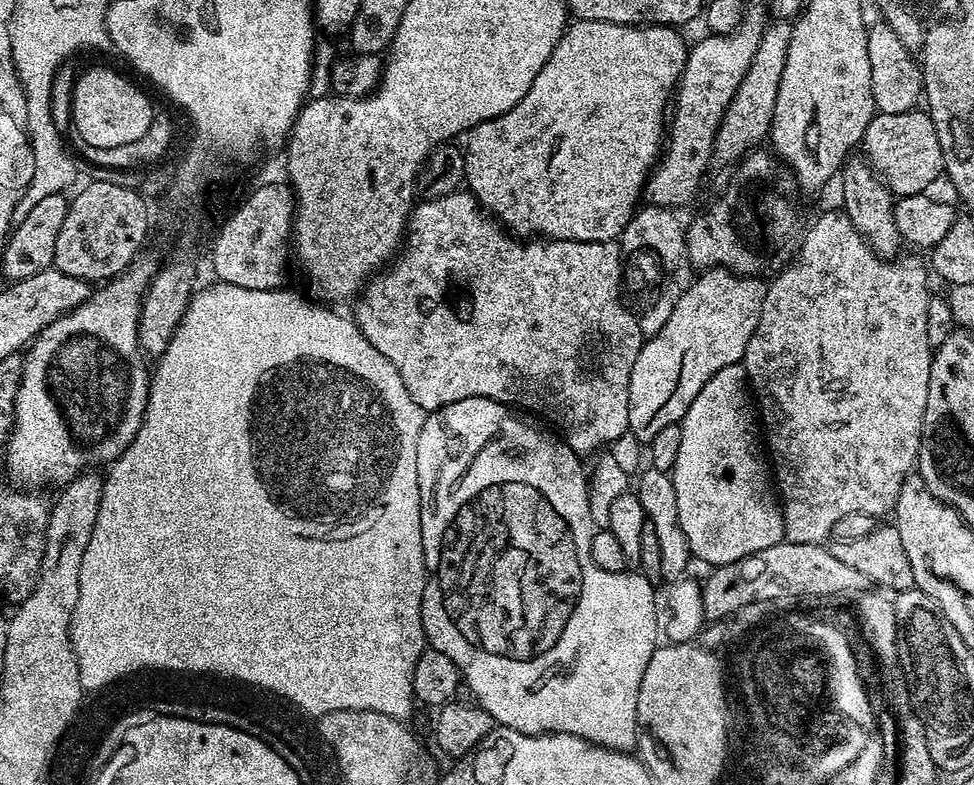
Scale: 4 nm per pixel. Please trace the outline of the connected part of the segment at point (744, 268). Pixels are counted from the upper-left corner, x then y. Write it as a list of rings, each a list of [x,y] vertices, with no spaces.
[[[753,150],[744,157],[743,160],[739,161],[735,165],[732,177],[728,180],[728,185],[720,192],[720,197],[705,210],[701,216],[696,216],[692,220],[692,225],[689,223],[687,225],[687,259],[693,260],[696,264],[704,264],[700,266],[720,266],[727,268],[730,272],[736,272],[739,276],[754,276],[757,278],[767,277],[769,274],[775,274],[785,267],[796,256],[798,252],[798,241],[802,236],[802,226],[800,230],[800,196],[801,193],[798,191],[798,185],[796,182],[796,177],[788,171],[787,167],[783,163],[778,162],[777,157],[773,155],[771,151],[765,150],[765,152],[760,152],[761,150]]]

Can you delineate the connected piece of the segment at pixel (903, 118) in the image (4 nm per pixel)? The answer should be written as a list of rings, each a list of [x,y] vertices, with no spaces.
[[[913,110],[902,114],[886,114],[881,112],[873,116],[870,126],[866,126],[866,134],[862,141],[863,155],[873,170],[880,175],[886,187],[892,191],[893,197],[913,196],[919,192],[927,193],[936,179],[941,179],[944,171],[942,146],[938,144],[938,130],[934,130],[934,122],[927,111]]]

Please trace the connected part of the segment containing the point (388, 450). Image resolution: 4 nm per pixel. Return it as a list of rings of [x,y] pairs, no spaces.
[[[212,282],[212,285],[210,285],[210,286],[209,286],[209,288],[204,288],[204,289],[202,289],[202,290],[201,290],[201,292],[200,292],[200,289],[199,289],[199,290],[196,290],[196,291],[193,291],[193,293],[192,293],[192,301],[191,301],[191,302],[189,302],[189,303],[188,303],[188,309],[187,309],[187,310],[186,310],[186,311],[184,311],[184,313],[183,313],[183,314],[182,314],[182,322],[178,322],[178,326],[177,326],[177,327],[176,327],[176,329],[175,329],[175,330],[174,330],[174,338],[170,338],[170,342],[169,342],[169,343],[168,343],[168,345],[167,345],[167,346],[166,346],[166,350],[165,350],[165,351],[164,351],[164,353],[162,353],[162,355],[161,355],[161,356],[159,356],[159,357],[158,357],[158,359],[157,359],[157,360],[156,360],[156,361],[155,361],[155,364],[156,364],[156,368],[155,368],[155,364],[154,364],[154,371],[153,371],[153,372],[152,372],[152,373],[151,373],[151,376],[150,376],[150,383],[149,383],[149,385],[148,385],[148,401],[147,401],[147,402],[146,402],[146,410],[145,410],[145,411],[144,411],[144,417],[143,417],[143,418],[142,418],[142,424],[141,424],[141,425],[140,425],[140,426],[138,426],[138,434],[134,434],[134,442],[130,442],[130,446],[126,446],[126,450],[125,450],[125,451],[124,451],[124,453],[123,453],[123,454],[121,454],[121,455],[120,455],[120,457],[118,457],[118,458],[117,458],[117,460],[113,460],[113,461],[112,461],[112,463],[111,463],[111,465],[110,465],[110,467],[109,467],[109,468],[108,468],[108,469],[107,469],[107,472],[106,472],[106,475],[105,475],[105,476],[104,476],[104,489],[103,489],[103,490],[102,490],[102,502],[101,502],[101,503],[100,503],[100,505],[99,505],[99,506],[98,506],[98,518],[97,518],[97,519],[96,519],[96,521],[95,521],[95,522],[94,522],[94,534],[90,534],[90,546],[86,546],[86,554],[82,554],[82,566],[81,566],[81,567],[80,567],[80,577],[79,577],[79,578],[78,578],[78,606],[74,606],[74,614],[73,614],[73,615],[72,615],[72,631],[71,631],[71,634],[72,634],[72,649],[73,649],[73,650],[74,650],[74,654],[75,654],[75,655],[76,655],[76,661],[77,661],[77,662],[78,662],[78,670],[79,670],[79,671],[80,671],[80,686],[81,686],[81,689],[84,689],[84,688],[85,688],[85,686],[87,686],[87,685],[97,685],[97,684],[104,684],[104,681],[108,681],[108,680],[112,680],[112,678],[113,678],[113,677],[117,677],[117,675],[119,675],[119,674],[121,674],[121,673],[122,673],[122,672],[128,672],[128,669],[132,669],[132,668],[136,668],[136,667],[137,667],[137,666],[139,666],[139,665],[171,665],[171,666],[173,666],[173,667],[178,667],[178,668],[200,668],[200,669],[215,669],[215,670],[216,670],[216,672],[227,672],[227,673],[232,673],[232,675],[233,675],[233,676],[240,676],[240,677],[243,677],[243,678],[244,678],[244,679],[245,679],[245,680],[252,680],[252,681],[255,681],[255,685],[258,685],[258,684],[262,684],[262,685],[268,685],[268,688],[274,688],[274,689],[276,689],[276,690],[277,690],[277,692],[282,692],[282,693],[287,693],[287,695],[288,695],[288,696],[290,696],[290,697],[291,697],[291,698],[292,698],[292,700],[296,700],[296,701],[299,701],[299,703],[300,703],[300,704],[302,704],[302,705],[304,705],[304,708],[308,708],[308,709],[312,709],[312,711],[314,711],[314,712],[322,712],[322,711],[327,711],[327,710],[329,710],[329,708],[349,708],[349,706],[351,706],[351,708],[352,708],[352,709],[354,709],[354,710],[372,710],[372,711],[374,711],[374,712],[377,712],[377,713],[378,713],[378,714],[386,714],[386,715],[387,715],[387,716],[389,716],[389,717],[390,717],[390,718],[394,718],[394,719],[395,719],[395,720],[398,720],[398,721],[403,721],[403,720],[404,720],[404,719],[405,719],[405,718],[408,718],[408,717],[404,717],[404,716],[408,716],[408,715],[410,715],[410,714],[411,714],[411,712],[412,712],[412,704],[413,704],[413,705],[414,705],[414,697],[413,697],[413,695],[412,695],[412,683],[413,683],[413,682],[414,682],[414,666],[416,666],[416,665],[417,665],[417,664],[418,664],[418,658],[419,658],[419,657],[420,657],[420,656],[421,656],[421,654],[423,654],[423,653],[424,653],[424,652],[425,652],[425,650],[426,650],[426,641],[425,641],[425,639],[424,639],[424,627],[423,627],[423,626],[422,626],[422,614],[421,614],[421,613],[420,613],[420,611],[421,611],[421,610],[422,610],[422,598],[423,598],[423,597],[424,597],[424,577],[425,577],[425,575],[426,575],[426,573],[425,573],[425,571],[424,571],[424,551],[423,551],[423,550],[422,550],[422,522],[421,522],[421,521],[420,521],[420,491],[419,491],[419,490],[418,490],[418,434],[422,434],[422,426],[423,426],[423,425],[424,425],[424,418],[425,418],[425,415],[426,415],[426,413],[425,413],[425,411],[424,411],[424,409],[423,409],[423,408],[420,408],[420,407],[419,407],[419,406],[418,406],[418,402],[414,402],[414,398],[410,398],[410,390],[406,390],[406,382],[402,382],[402,374],[398,374],[398,370],[394,370],[394,362],[390,362],[390,358],[386,358],[386,354],[378,354],[378,350],[374,350],[374,346],[370,346],[370,342],[366,342],[366,334],[362,334],[362,330],[361,330],[361,329],[360,329],[360,328],[359,328],[359,327],[358,327],[358,326],[357,326],[357,324],[356,324],[356,321],[355,321],[355,319],[352,319],[352,318],[349,318],[349,317],[348,317],[348,320],[347,320],[347,318],[346,318],[346,317],[344,317],[344,316],[339,316],[339,314],[338,314],[338,313],[336,313],[336,312],[331,312],[331,310],[330,310],[330,309],[328,309],[328,308],[331,308],[331,307],[328,307],[328,306],[321,306],[321,305],[320,305],[320,304],[319,304],[319,303],[316,303],[316,304],[317,304],[317,305],[316,305],[316,304],[311,304],[311,302],[310,302],[310,301],[308,301],[308,300],[302,300],[302,299],[301,299],[301,298],[300,298],[300,297],[298,297],[298,296],[295,296],[295,294],[294,294],[294,293],[292,293],[292,292],[288,292],[288,291],[289,291],[289,290],[273,290],[273,289],[270,289],[270,288],[267,288],[267,289],[266,289],[266,290],[246,290],[246,289],[245,289],[245,288],[243,288],[243,287],[242,287],[242,286],[234,286],[234,285],[233,285],[233,284],[222,284],[222,283],[219,283],[219,282]]]

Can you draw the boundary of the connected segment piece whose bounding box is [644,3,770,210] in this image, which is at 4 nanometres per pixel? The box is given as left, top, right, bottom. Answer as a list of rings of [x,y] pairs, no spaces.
[[[749,3],[744,10],[744,18],[740,25],[727,34],[708,34],[705,40],[700,40],[689,47],[684,72],[680,76],[680,83],[676,85],[674,93],[674,107],[670,112],[670,123],[666,128],[666,143],[662,148],[662,155],[655,168],[652,169],[648,182],[644,186],[644,196],[649,205],[680,210],[683,204],[688,204],[696,196],[700,183],[704,180],[704,171],[708,163],[713,163],[712,147],[714,138],[718,134],[718,126],[734,98],[750,64],[754,62],[754,54],[758,51],[758,42],[762,42],[762,34],[770,20],[767,7]]]

